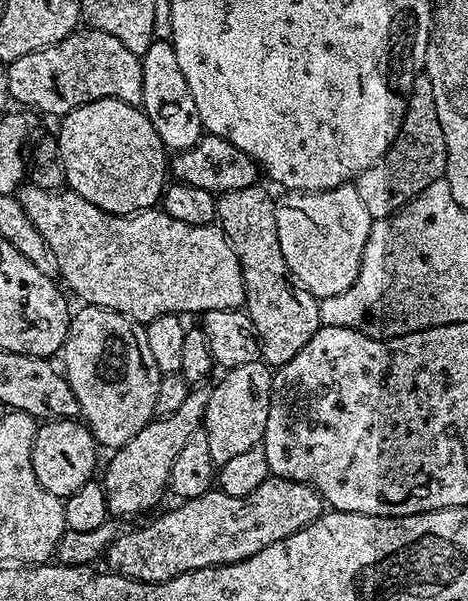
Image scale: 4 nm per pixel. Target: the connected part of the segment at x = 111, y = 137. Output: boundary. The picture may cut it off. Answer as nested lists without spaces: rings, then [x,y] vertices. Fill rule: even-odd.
[[[112,97],[97,99],[93,103],[68,108],[58,125],[59,154],[65,163],[70,192],[89,199],[89,203],[101,207],[107,213],[130,215],[160,204],[163,190],[169,181],[169,150],[161,143],[161,135],[153,131],[153,123],[149,123],[142,108]]]

